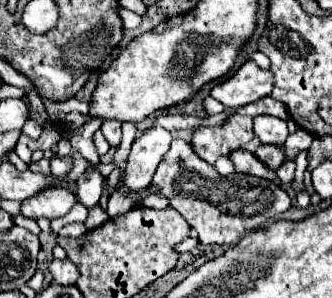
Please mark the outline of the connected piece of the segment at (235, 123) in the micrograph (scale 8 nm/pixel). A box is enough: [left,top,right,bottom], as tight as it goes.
[191,115,255,165]

